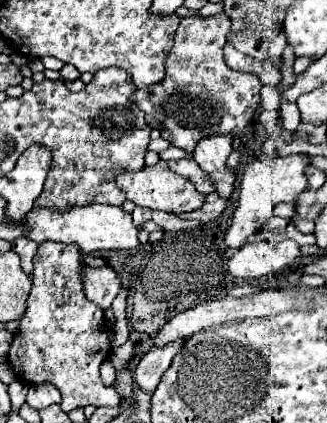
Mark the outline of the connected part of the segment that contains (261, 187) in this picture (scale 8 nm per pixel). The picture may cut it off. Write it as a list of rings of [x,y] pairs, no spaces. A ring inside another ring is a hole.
[[[287,155],[275,159],[257,159],[249,163],[243,171],[241,191],[239,191],[239,205],[233,213],[233,223],[225,233],[225,243],[231,249],[239,249],[249,235],[259,231],[265,221],[273,215],[275,205],[281,202],[292,202],[293,195],[299,195],[307,189],[305,169],[311,165],[309,155]]]

